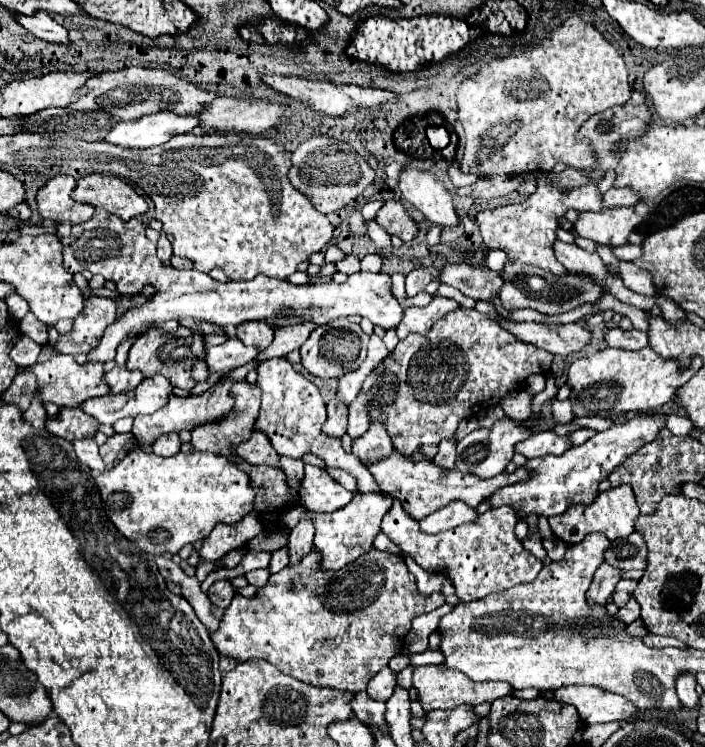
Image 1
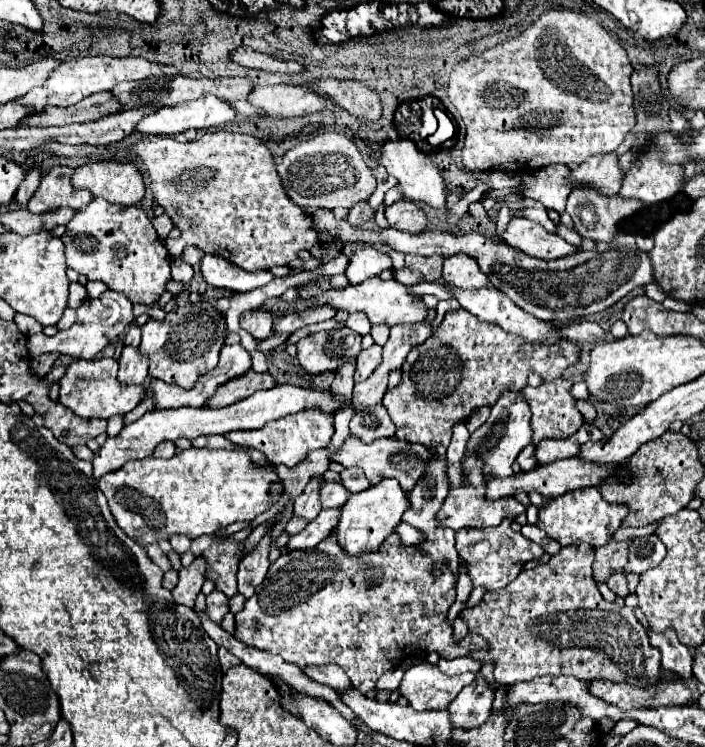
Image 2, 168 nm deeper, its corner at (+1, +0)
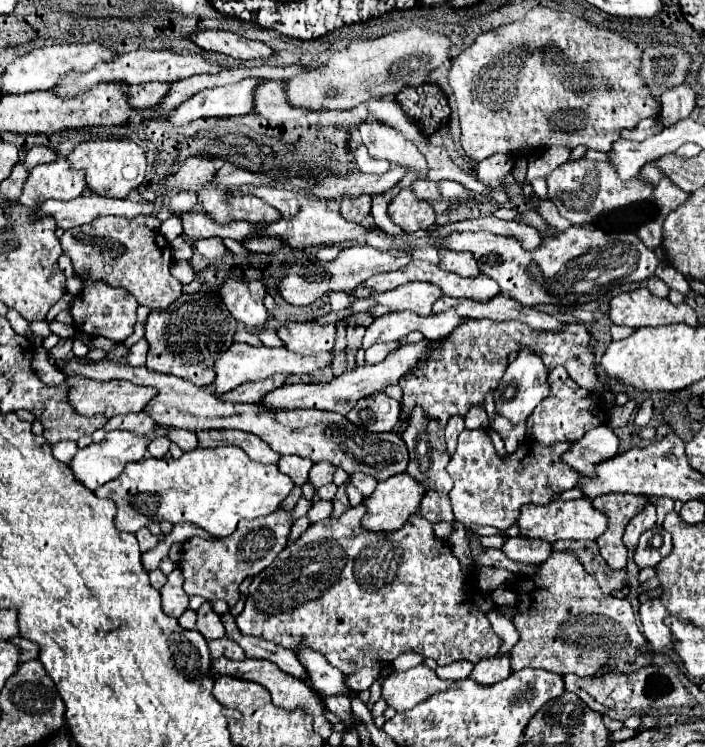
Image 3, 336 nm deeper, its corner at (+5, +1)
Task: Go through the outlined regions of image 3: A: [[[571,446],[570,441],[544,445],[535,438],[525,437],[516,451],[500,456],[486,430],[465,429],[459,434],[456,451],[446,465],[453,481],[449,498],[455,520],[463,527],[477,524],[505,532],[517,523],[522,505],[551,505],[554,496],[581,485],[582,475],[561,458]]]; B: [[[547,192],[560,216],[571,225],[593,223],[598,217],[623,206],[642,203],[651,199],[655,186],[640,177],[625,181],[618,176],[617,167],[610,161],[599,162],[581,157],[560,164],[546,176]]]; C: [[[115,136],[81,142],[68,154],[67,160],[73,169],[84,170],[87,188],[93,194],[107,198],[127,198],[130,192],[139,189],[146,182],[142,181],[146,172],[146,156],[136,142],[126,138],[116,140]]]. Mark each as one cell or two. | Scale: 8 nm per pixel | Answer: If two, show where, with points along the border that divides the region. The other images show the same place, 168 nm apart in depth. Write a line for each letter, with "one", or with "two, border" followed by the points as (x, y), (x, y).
A: one
B: one
C: one

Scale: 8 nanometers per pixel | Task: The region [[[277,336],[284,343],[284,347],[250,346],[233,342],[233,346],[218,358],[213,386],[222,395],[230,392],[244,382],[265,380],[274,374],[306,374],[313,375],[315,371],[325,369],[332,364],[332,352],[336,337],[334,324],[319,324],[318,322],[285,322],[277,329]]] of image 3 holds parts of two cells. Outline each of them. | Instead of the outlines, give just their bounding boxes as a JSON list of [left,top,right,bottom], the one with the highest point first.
[[277,322,336,356],[213,341,335,395]]

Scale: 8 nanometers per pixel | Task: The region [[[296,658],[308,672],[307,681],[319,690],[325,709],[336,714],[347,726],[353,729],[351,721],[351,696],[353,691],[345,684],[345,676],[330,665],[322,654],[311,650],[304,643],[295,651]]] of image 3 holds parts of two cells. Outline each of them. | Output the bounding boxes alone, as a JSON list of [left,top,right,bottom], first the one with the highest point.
[[295,643,353,696],[319,693,353,730]]

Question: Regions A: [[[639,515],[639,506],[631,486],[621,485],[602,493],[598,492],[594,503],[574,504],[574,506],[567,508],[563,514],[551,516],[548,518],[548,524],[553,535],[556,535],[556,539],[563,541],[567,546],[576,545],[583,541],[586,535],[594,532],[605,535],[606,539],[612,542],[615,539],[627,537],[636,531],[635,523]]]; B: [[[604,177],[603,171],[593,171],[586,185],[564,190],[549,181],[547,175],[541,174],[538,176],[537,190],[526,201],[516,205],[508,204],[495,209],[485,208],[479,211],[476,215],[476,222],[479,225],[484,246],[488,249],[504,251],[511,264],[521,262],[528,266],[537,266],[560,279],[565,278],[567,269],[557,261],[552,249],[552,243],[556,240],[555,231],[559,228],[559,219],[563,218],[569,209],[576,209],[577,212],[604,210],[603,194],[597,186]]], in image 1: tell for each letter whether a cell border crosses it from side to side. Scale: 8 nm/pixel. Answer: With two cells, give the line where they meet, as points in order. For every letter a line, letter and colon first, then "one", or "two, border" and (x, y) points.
A: one
B: one

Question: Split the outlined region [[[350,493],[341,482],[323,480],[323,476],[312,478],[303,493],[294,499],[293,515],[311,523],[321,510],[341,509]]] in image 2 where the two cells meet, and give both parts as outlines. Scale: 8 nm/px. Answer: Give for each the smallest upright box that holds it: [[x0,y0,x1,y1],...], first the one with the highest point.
[[293,476,323,523],[318,480,350,510]]

